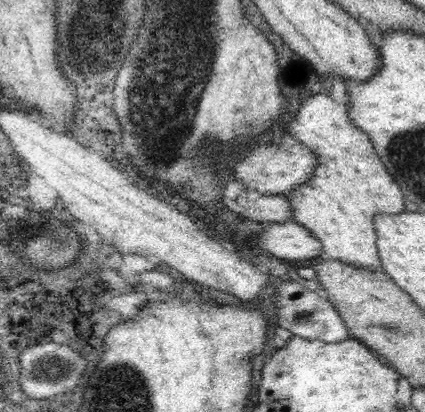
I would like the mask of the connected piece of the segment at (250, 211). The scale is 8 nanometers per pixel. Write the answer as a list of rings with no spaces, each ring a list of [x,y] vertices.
[[[244,189],[234,200],[244,208],[239,214],[245,220],[255,222],[282,223],[292,217],[289,201],[281,195],[261,195],[255,200],[249,198],[249,190]]]

